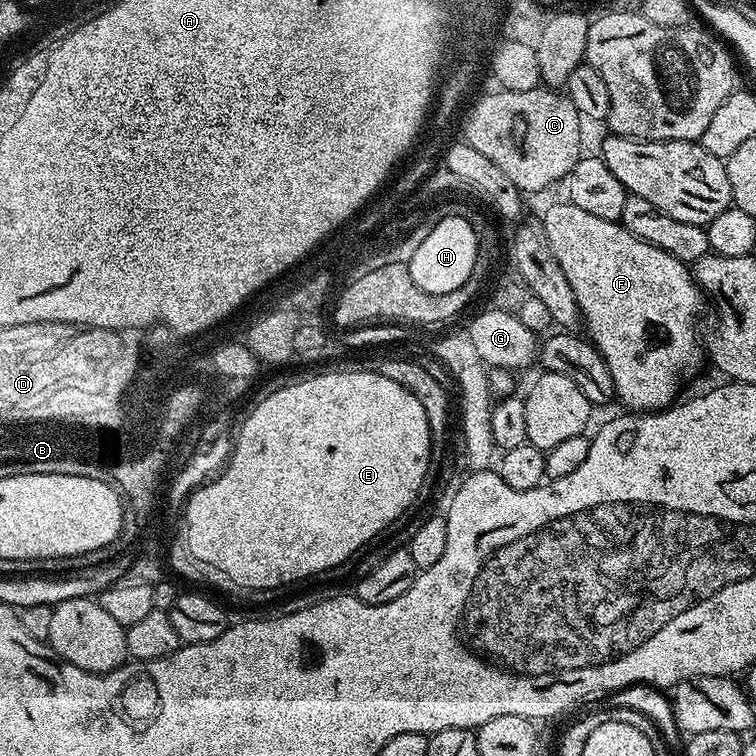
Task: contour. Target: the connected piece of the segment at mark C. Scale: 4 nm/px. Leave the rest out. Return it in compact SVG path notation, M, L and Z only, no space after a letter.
M541 86L534 90L495 90L484 96L468 112L468 121L464 124L463 139L474 150L486 154L510 182L520 189L521 193L540 192L551 184L559 185L582 155L579 142L580 112L567 94L561 94L551 87Z

